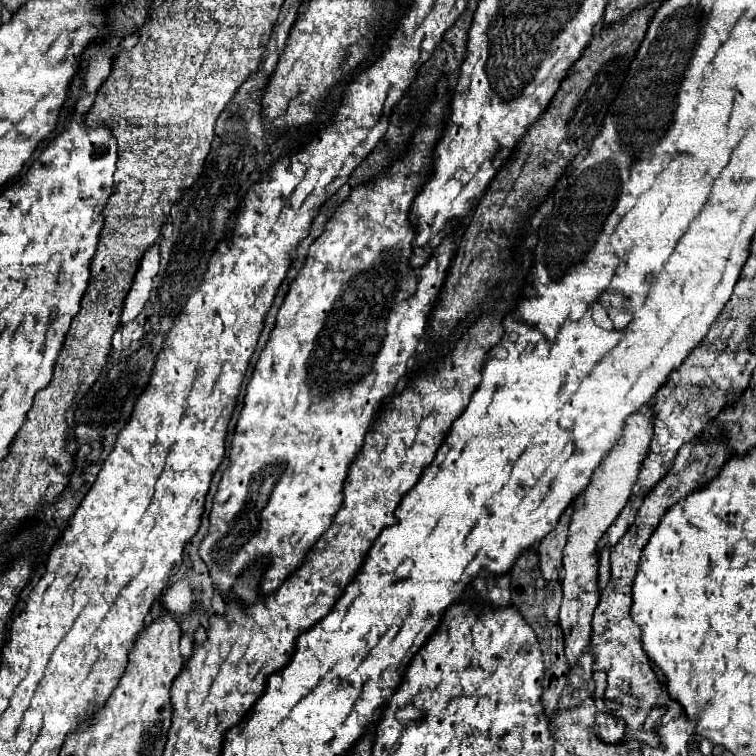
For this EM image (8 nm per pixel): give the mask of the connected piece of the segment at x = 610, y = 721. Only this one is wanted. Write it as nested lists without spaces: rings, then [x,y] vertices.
[[[597,714],[597,724],[599,724],[599,738],[609,742],[609,744],[619,744],[623,734],[625,734],[625,722],[621,718],[615,718],[611,714]]]

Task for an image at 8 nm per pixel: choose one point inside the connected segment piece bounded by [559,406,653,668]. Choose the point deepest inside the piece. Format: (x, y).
(595, 509)

